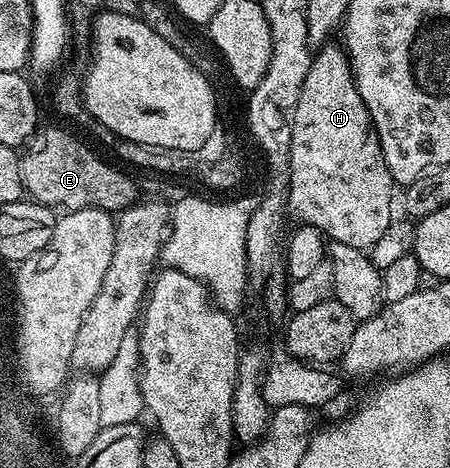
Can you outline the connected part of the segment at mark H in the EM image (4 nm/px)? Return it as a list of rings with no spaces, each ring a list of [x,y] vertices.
[[[325,45],[313,54],[310,73],[302,81],[297,105],[290,115],[292,152],[288,176],[287,206],[301,215],[305,224],[324,232],[329,240],[351,247],[371,249],[394,219],[392,213],[392,175],[380,152],[372,130],[372,119],[352,79],[352,66],[339,46]]]

